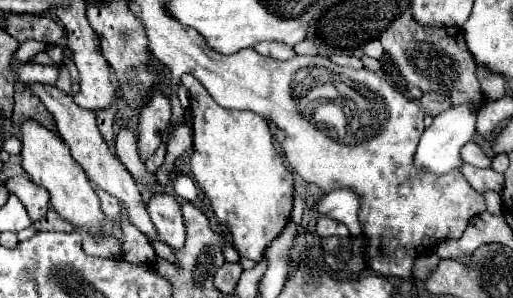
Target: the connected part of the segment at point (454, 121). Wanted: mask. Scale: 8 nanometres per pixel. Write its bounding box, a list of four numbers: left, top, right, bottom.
[415,104,477,174]

